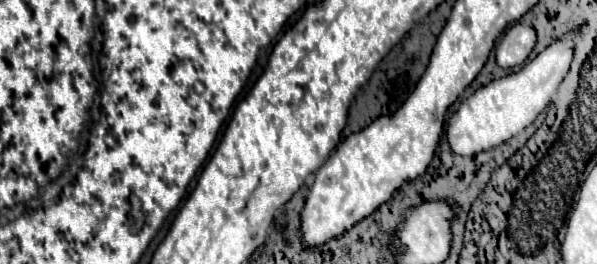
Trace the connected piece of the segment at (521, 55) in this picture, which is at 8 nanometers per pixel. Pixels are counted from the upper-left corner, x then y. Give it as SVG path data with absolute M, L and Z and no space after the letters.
M514 24L496 48L496 62L502 68L522 66L536 46L536 30L530 24Z

